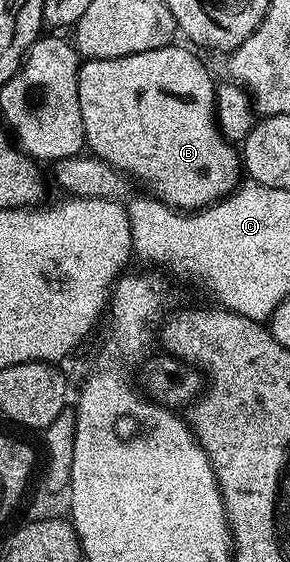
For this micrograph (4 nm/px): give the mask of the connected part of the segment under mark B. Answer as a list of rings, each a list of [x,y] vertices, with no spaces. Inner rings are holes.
[[[171,44],[152,48],[148,52],[140,52],[132,56],[92,58],[83,61],[78,68],[78,95],[80,96],[80,116],[84,120],[84,136],[89,153],[95,158],[104,160],[109,166],[114,166],[135,183],[143,182],[150,189],[147,191],[165,206],[173,206],[179,212],[193,212],[206,209],[213,202],[227,198],[232,191],[238,189],[240,185],[238,177],[243,177],[244,167],[235,143],[227,142],[221,132],[218,131],[218,122],[214,118],[215,79],[210,79],[209,68],[193,54],[193,52],[195,53],[193,49],[187,48],[185,45],[182,45],[183,47],[178,45]]]

